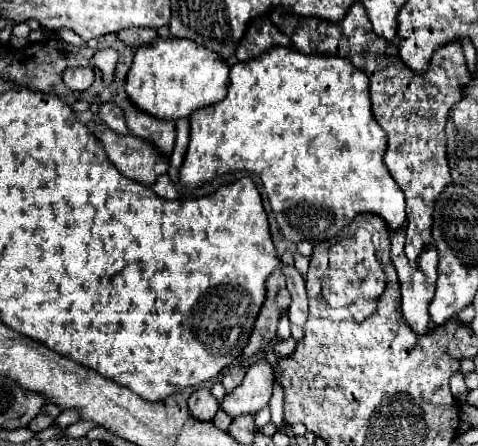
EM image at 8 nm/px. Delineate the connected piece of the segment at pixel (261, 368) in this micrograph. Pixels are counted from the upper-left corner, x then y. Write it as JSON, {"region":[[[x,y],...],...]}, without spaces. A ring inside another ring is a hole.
{"region":[[[260,358],[248,368],[242,384],[224,396],[220,408],[232,418],[240,414],[256,414],[260,408],[268,406],[272,386],[274,386],[272,366],[268,364],[268,360]]]}

